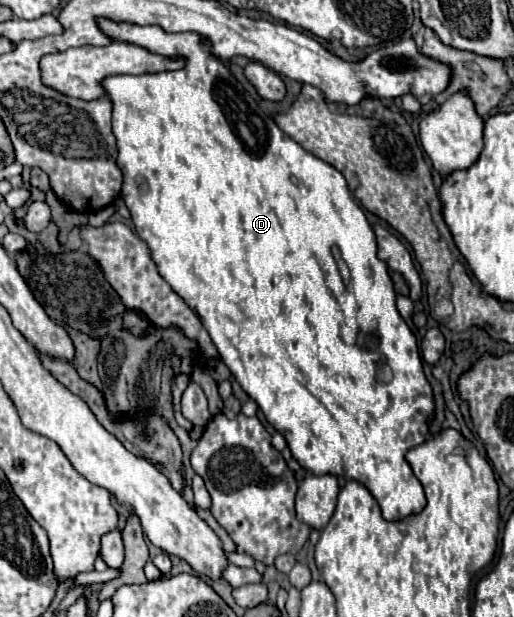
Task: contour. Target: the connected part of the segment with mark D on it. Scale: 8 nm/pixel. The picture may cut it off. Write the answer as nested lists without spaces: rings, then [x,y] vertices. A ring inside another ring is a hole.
[[[104,18],[98,20],[104,34],[108,34],[114,40],[138,44],[154,54],[164,56],[184,56],[186,66],[176,72],[158,72],[158,74],[140,74],[140,76],[110,76],[104,80],[104,88],[110,94],[110,100],[114,104],[112,114],[112,130],[118,144],[118,168],[124,174],[124,186],[122,186],[122,198],[132,214],[132,222],[136,226],[138,236],[150,246],[152,258],[158,264],[158,272],[162,278],[172,286],[172,290],[184,298],[184,302],[198,314],[204,328],[208,330],[214,346],[220,352],[222,362],[228,366],[236,382],[242,386],[242,390],[260,406],[264,412],[268,424],[272,424],[284,438],[292,452],[292,458],[306,470],[310,470],[316,476],[332,474],[340,476],[344,480],[356,480],[362,486],[368,488],[368,492],[378,502],[384,520],[396,522],[404,520],[412,514],[420,514],[426,506],[426,496],[420,480],[414,476],[406,452],[414,446],[424,444],[430,438],[428,430],[428,418],[434,416],[434,394],[432,386],[424,376],[422,358],[418,350],[416,336],[408,328],[408,324],[402,320],[402,316],[396,310],[396,292],[392,288],[392,280],[386,268],[386,262],[382,262],[376,256],[376,236],[370,228],[362,208],[354,202],[348,184],[344,176],[328,162],[316,158],[314,154],[306,152],[302,146],[298,146],[290,136],[286,136],[272,118],[268,118],[256,104],[256,100],[250,96],[248,90],[242,88],[242,84],[230,74],[230,70],[202,46],[202,38],[196,34],[166,34],[164,30],[158,30],[158,26],[130,26],[130,24],[118,24],[118,22],[106,22]],[[142,176],[148,182],[148,192],[140,194],[136,188],[136,178]],[[332,248],[340,250],[342,260],[350,268],[350,284],[346,286],[342,282],[342,276],[338,272],[338,264],[334,260]],[[358,332],[364,334],[376,334],[378,348],[366,350],[358,344]]]

